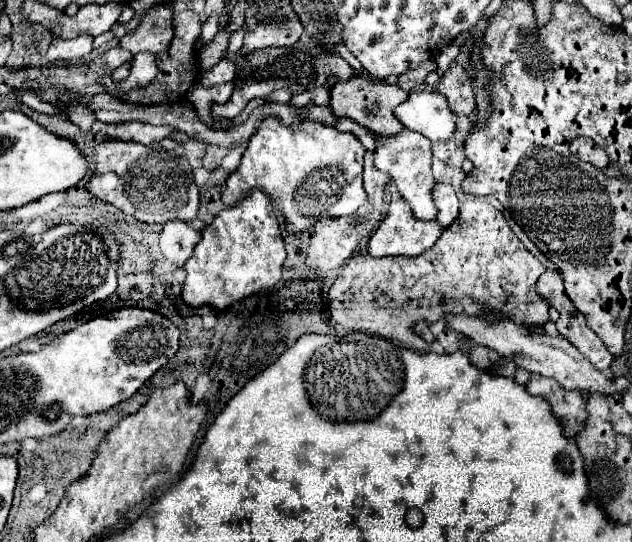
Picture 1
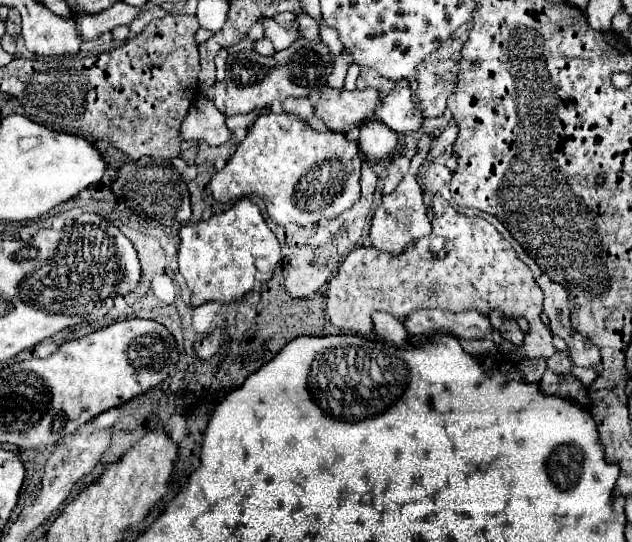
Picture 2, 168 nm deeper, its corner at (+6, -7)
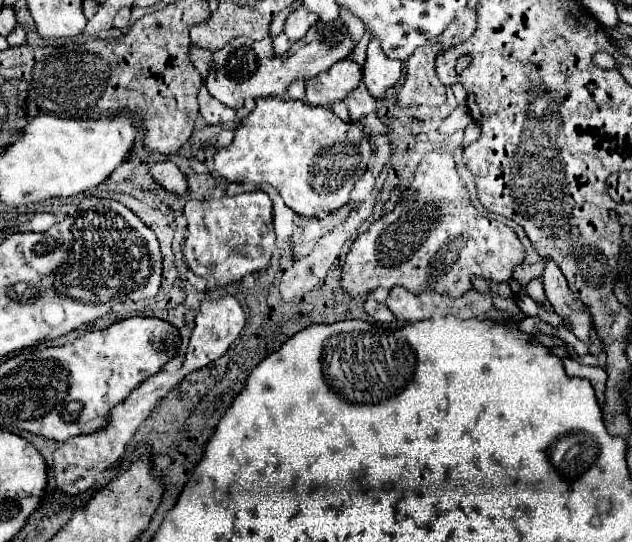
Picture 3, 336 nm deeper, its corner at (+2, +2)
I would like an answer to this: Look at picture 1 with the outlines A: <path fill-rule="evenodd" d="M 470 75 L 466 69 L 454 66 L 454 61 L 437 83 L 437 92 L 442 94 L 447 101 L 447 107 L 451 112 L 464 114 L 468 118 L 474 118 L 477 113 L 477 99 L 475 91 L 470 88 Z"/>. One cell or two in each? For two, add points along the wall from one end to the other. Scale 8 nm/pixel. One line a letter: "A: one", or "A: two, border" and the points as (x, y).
A: one

